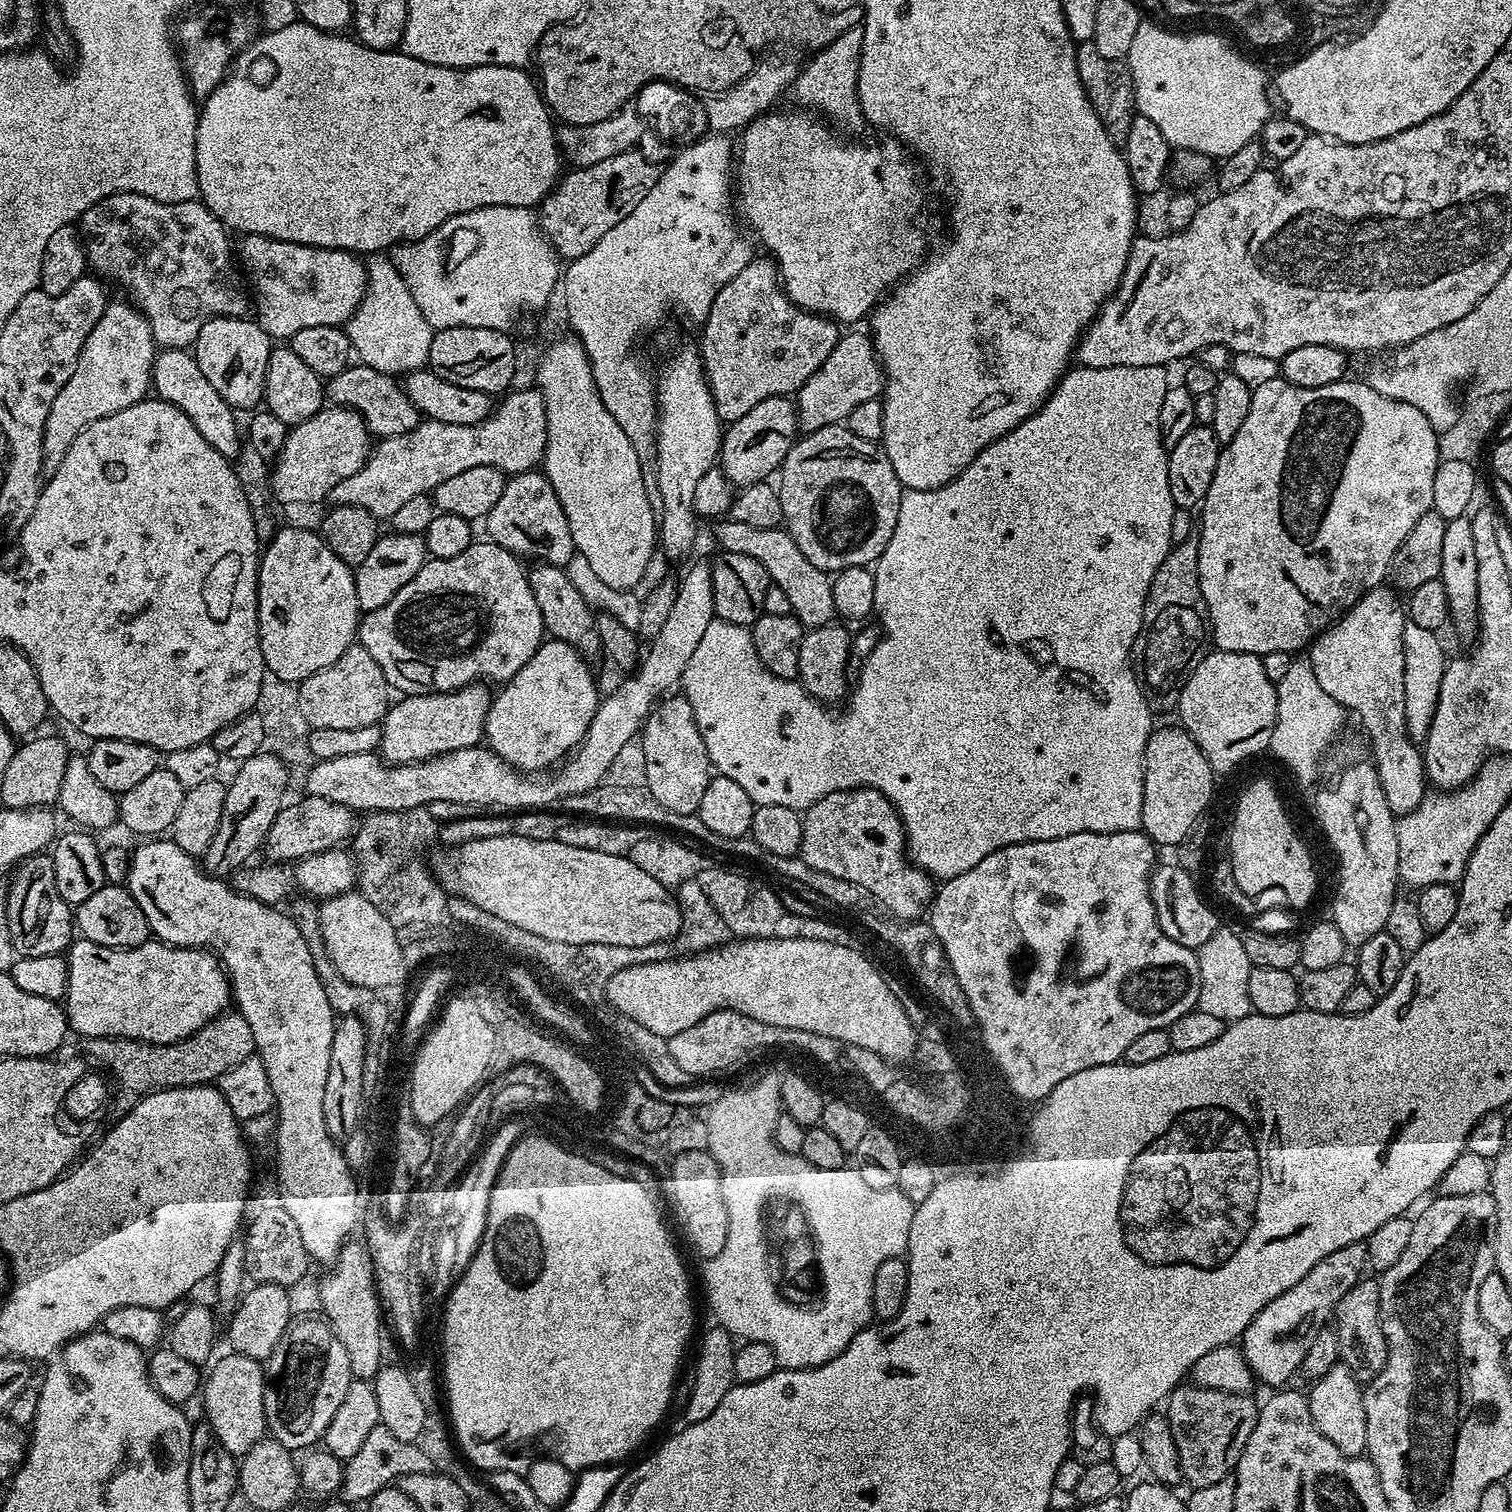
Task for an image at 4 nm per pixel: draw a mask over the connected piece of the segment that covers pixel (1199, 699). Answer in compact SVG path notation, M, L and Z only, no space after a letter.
M1209 651L1180 692L1179 723L1198 742L1213 773L1228 772L1272 743L1276 729L1276 685L1266 678L1262 659L1245 652Z

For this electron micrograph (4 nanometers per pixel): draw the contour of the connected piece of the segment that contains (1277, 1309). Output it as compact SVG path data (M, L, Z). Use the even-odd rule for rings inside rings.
M1367 1243L1334 1250L1334 1254L1326 1254L1326 1258L1322 1258L1322 1262L1318 1262L1302 1282L1298 1282L1298 1286L1290 1286L1286 1294L1278 1294L1274 1302L1258 1313L1243 1334L1242 1347L1246 1362L1261 1385L1287 1385L1284 1383L1300 1372L1306 1350L1310 1350L1314 1338L1318 1338L1320 1331L1333 1319L1336 1305L1361 1280L1367 1268Z

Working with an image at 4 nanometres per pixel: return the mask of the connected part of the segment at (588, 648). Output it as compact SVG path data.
M559 564L535 565L536 569L528 572L530 590L534 594L534 602L538 602L538 610L542 610L544 631L551 639L565 640L571 648L575 648L581 656L591 658L600 652L600 639L596 629L597 613L578 594L574 582L570 582L567 571Z

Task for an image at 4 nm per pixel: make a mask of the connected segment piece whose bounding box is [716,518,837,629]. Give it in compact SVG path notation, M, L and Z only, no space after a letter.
M731 518L721 519L717 524L720 524L716 528L716 540L721 544L719 547L734 554L745 552L750 558L762 562L769 581L782 586L792 607L792 615L800 619L805 629L831 624L837 619L832 576L818 570L818 566L814 566L814 562L810 562L810 558L798 550L798 542L794 542L794 538L783 527L757 530L755 526Z

